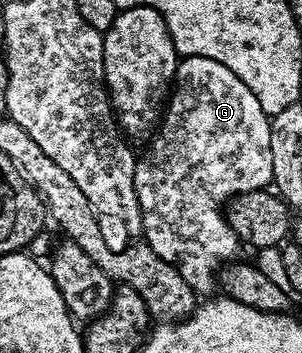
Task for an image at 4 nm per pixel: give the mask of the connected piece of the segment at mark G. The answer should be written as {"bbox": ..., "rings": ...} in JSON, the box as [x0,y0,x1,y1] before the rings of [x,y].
{"bbox":[133,56,273,294],"rings":[[[187,56],[177,61],[177,73],[173,75],[171,91],[167,97],[161,122],[157,125],[151,139],[145,146],[145,153],[142,156],[140,153],[136,157],[137,165],[133,171],[133,185],[135,186],[135,194],[141,211],[139,227],[145,231],[145,236],[143,236],[144,243],[149,244],[151,250],[155,250],[155,254],[159,254],[159,258],[163,258],[163,262],[175,266],[175,270],[179,270],[179,274],[183,274],[183,282],[187,282],[187,286],[191,286],[194,292],[198,294],[209,292],[212,288],[215,288],[215,273],[226,262],[232,261],[236,257],[233,255],[236,254],[237,248],[239,249],[237,235],[235,230],[231,230],[231,226],[225,221],[223,209],[234,196],[244,192],[254,192],[260,188],[268,189],[273,184],[271,117],[263,110],[263,106],[259,106],[259,98],[255,98],[255,94],[251,94],[251,90],[247,90],[247,86],[243,86],[240,78],[235,74],[231,74],[231,70],[227,70],[227,66],[223,66],[223,62],[215,62],[215,58]]]}

